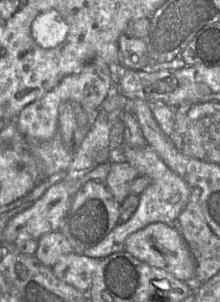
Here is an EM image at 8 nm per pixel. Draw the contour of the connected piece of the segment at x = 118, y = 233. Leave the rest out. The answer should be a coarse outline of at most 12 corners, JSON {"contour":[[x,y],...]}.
{"contour":[[123,143],[123,161],[150,184],[130,219],[83,255],[123,251],[126,238],[151,223],[173,225],[191,187],[149,145]]}

